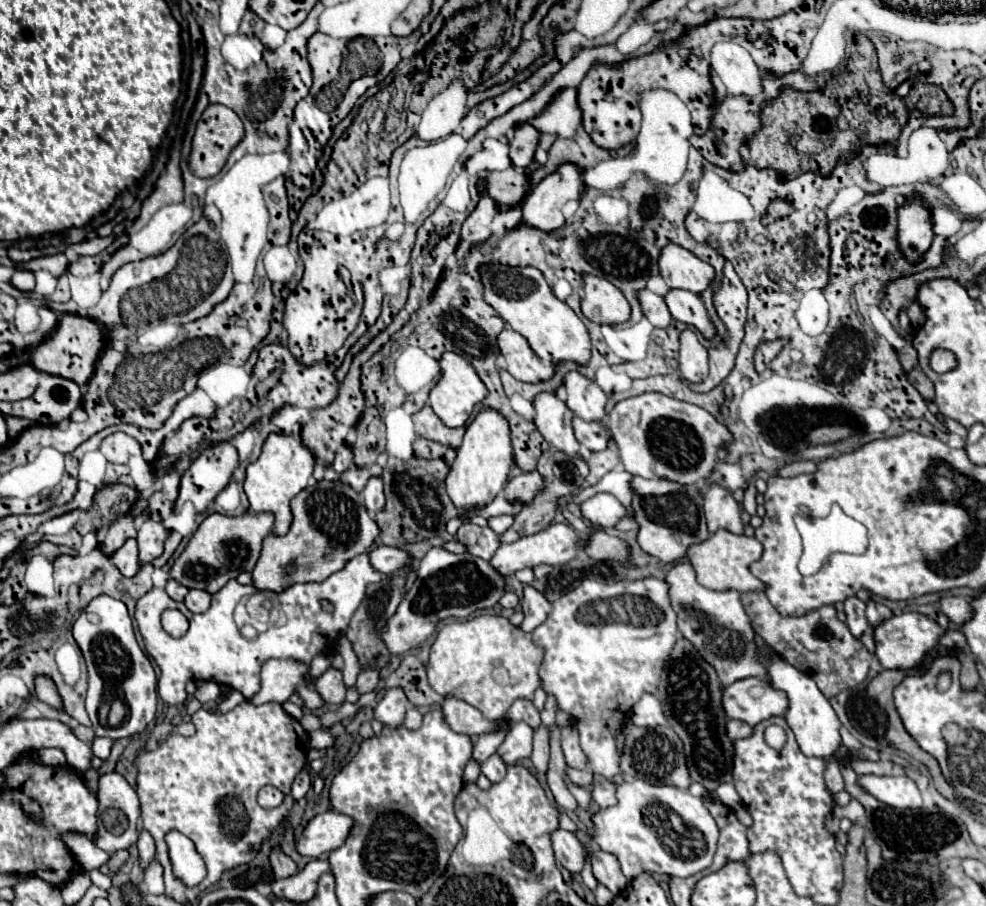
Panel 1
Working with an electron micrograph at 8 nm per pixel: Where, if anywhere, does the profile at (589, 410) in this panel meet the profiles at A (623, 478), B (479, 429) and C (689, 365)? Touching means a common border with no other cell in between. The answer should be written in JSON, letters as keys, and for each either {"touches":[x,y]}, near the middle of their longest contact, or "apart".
{"A":"apart","B":"apart","C":"apart"}

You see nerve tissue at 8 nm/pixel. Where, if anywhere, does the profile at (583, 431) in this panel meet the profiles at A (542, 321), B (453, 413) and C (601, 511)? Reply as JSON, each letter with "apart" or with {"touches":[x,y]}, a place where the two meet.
{"A":"apart","B":"apart","C":"apart"}

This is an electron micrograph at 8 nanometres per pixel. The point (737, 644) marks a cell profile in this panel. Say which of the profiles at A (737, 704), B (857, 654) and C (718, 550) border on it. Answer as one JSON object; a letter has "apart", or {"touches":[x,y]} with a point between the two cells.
{"A":{"touches":[744,678]},"B":{"touches":[746,613]},"C":{"touches":[707,586]}}

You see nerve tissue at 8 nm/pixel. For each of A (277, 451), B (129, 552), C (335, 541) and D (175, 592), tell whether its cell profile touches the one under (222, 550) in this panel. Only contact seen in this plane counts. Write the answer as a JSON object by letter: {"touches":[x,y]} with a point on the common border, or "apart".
{"A":{"touches":[265,511]},"B":"apart","C":{"touches":[260,551]},"D":{"touches":[180,582]}}

